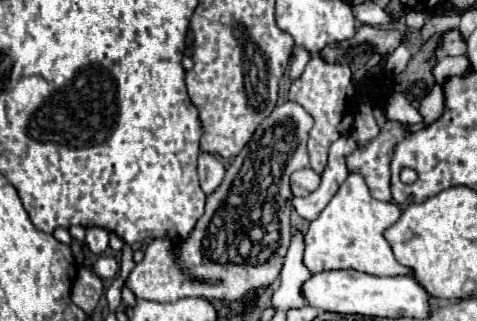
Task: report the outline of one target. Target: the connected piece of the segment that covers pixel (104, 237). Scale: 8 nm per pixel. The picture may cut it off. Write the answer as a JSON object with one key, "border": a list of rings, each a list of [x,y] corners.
{"border":[[[89,227],[87,229],[87,247],[97,255],[105,253],[105,249],[109,247],[109,235],[111,233],[105,227]]]}

